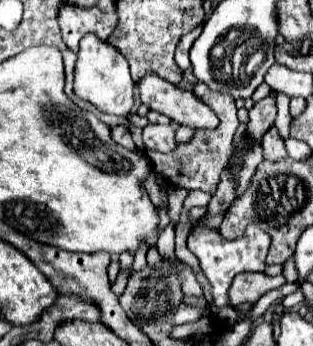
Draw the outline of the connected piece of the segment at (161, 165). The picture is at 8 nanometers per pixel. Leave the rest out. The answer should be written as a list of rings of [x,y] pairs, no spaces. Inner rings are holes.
[[[196,82],[194,94],[216,112],[216,116],[220,118],[220,126],[216,130],[196,130],[194,138],[188,144],[180,144],[172,152],[148,150],[146,154],[148,154],[148,160],[152,162],[152,170],[156,174],[162,174],[166,178],[166,182],[170,182],[172,186],[182,186],[188,190],[202,190],[202,192],[214,194],[218,180],[220,180],[220,172],[226,168],[226,164],[232,156],[232,140],[234,140],[234,134],[240,126],[240,120],[236,116],[238,110],[236,110],[234,98],[230,94],[214,92],[204,82]]]

